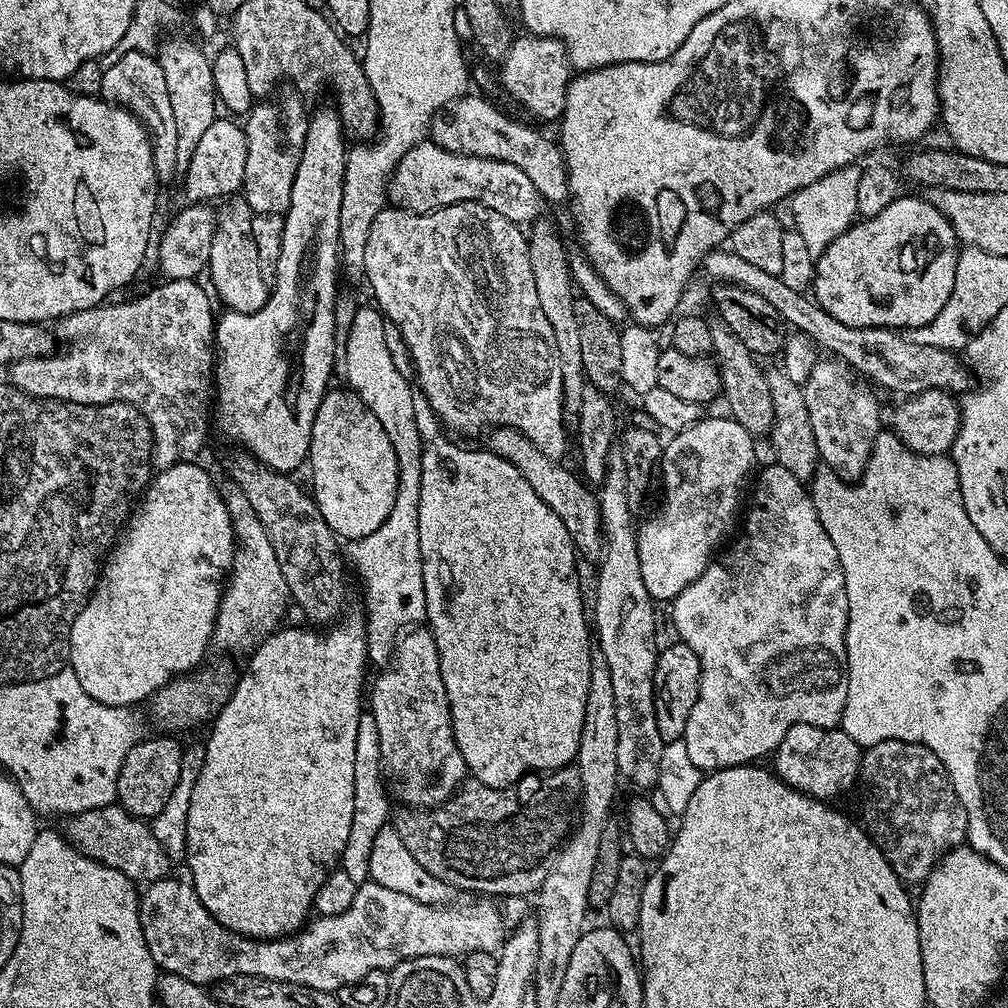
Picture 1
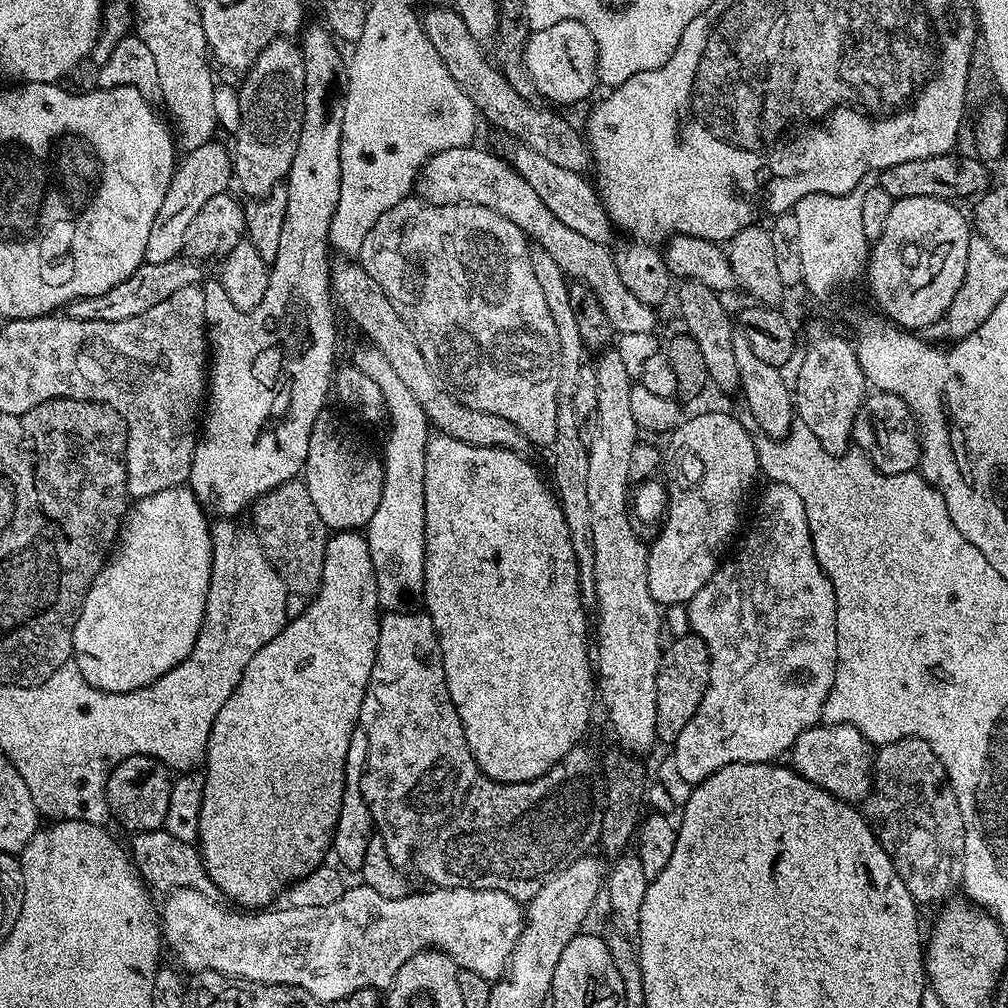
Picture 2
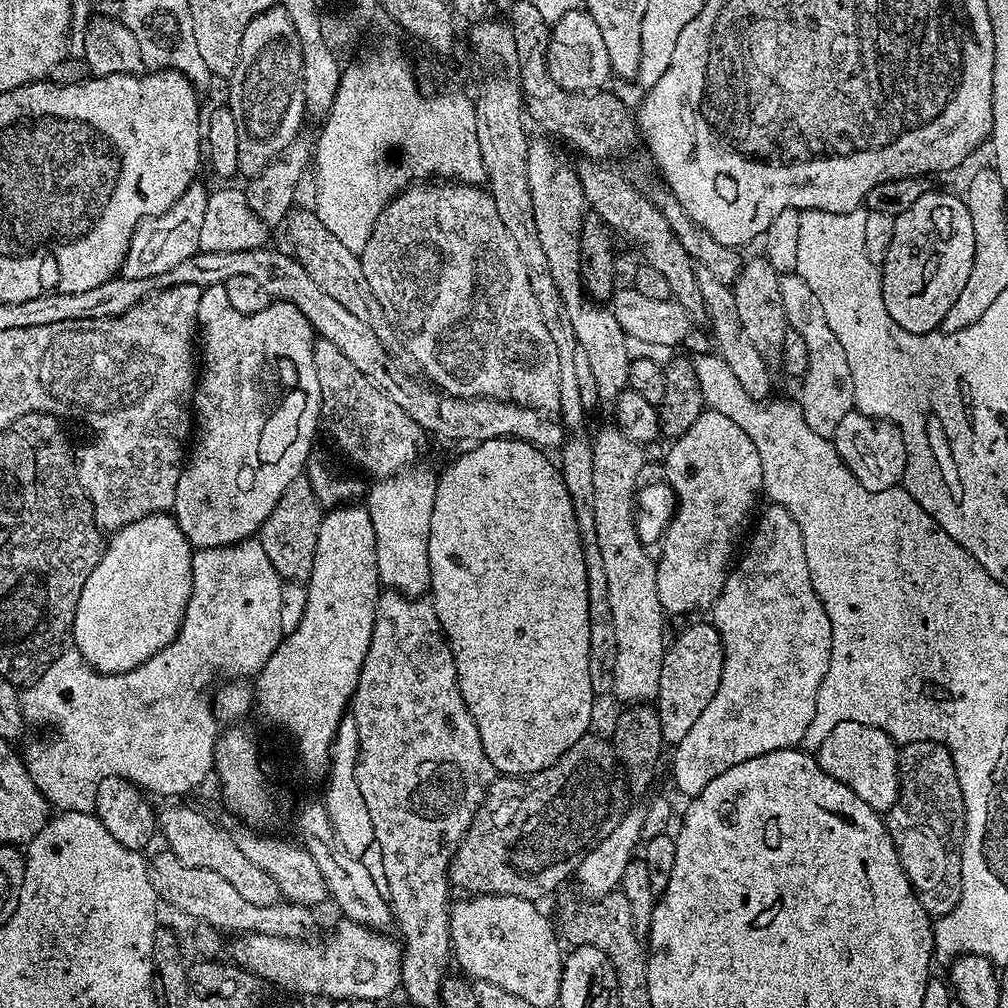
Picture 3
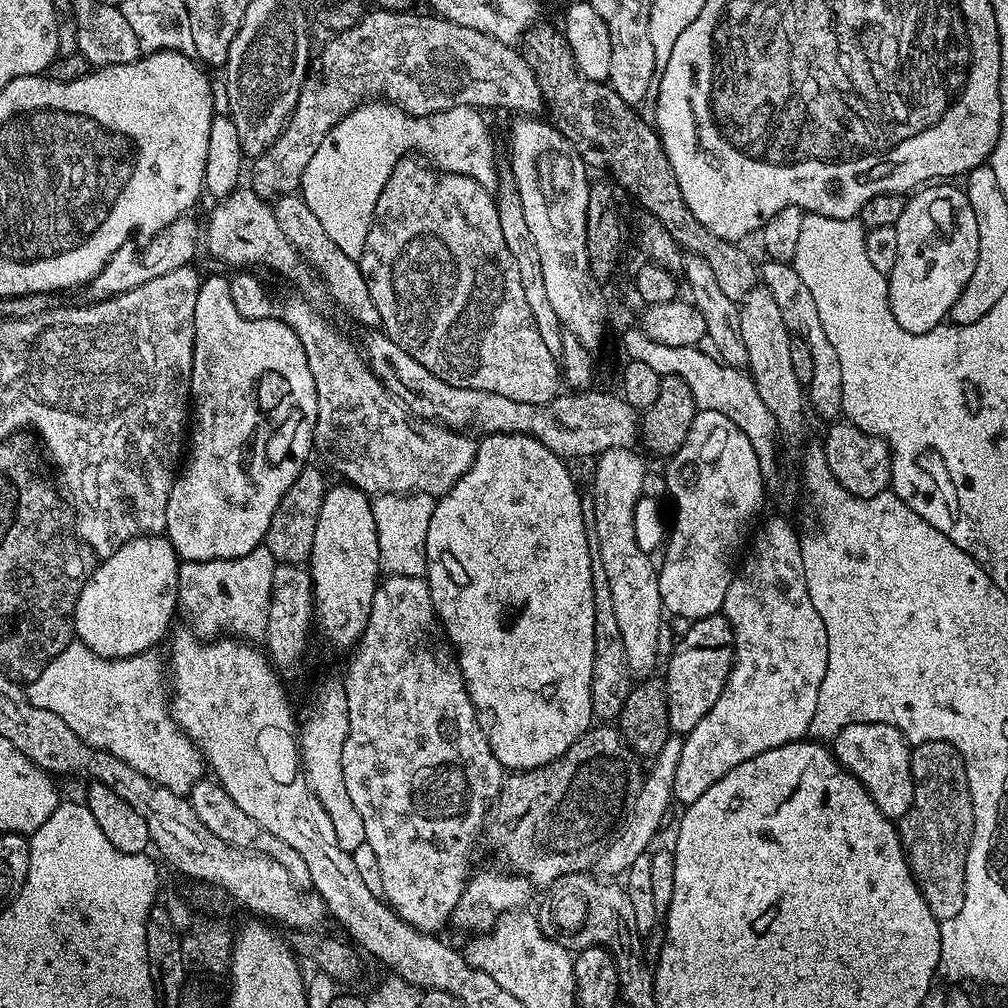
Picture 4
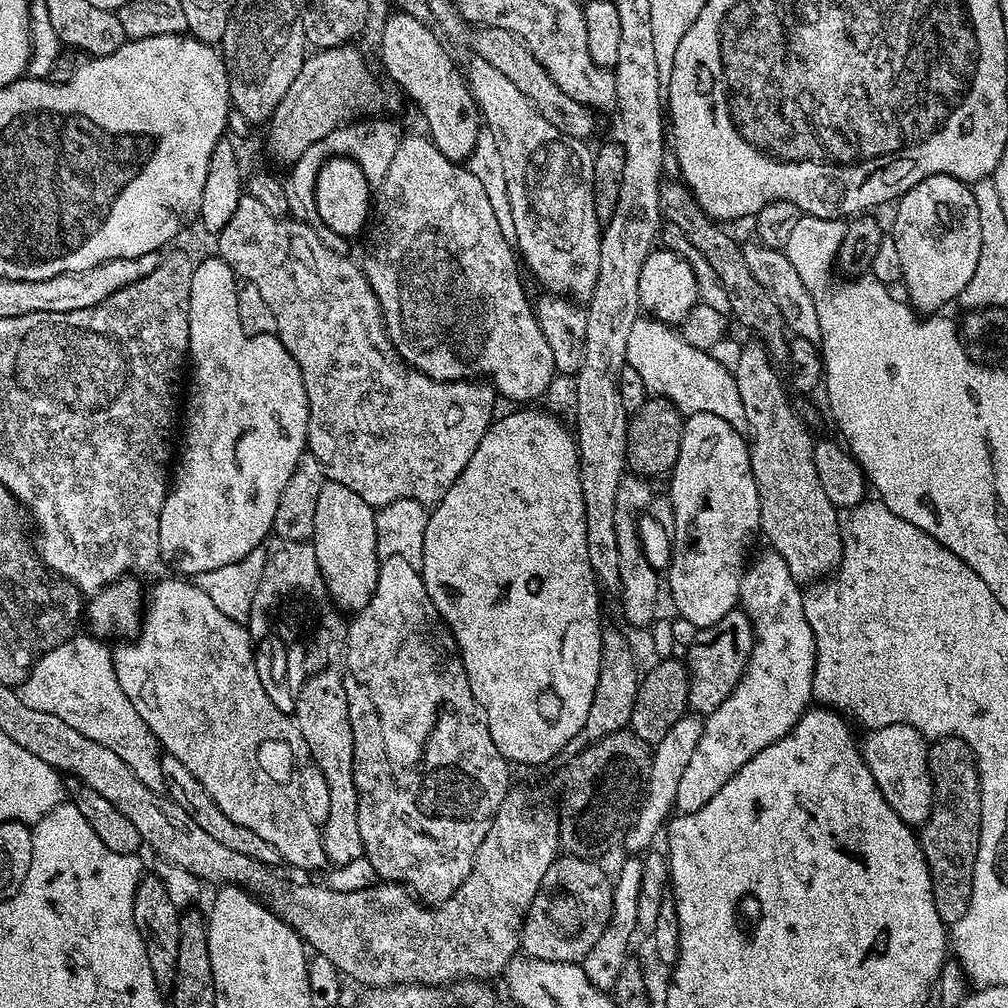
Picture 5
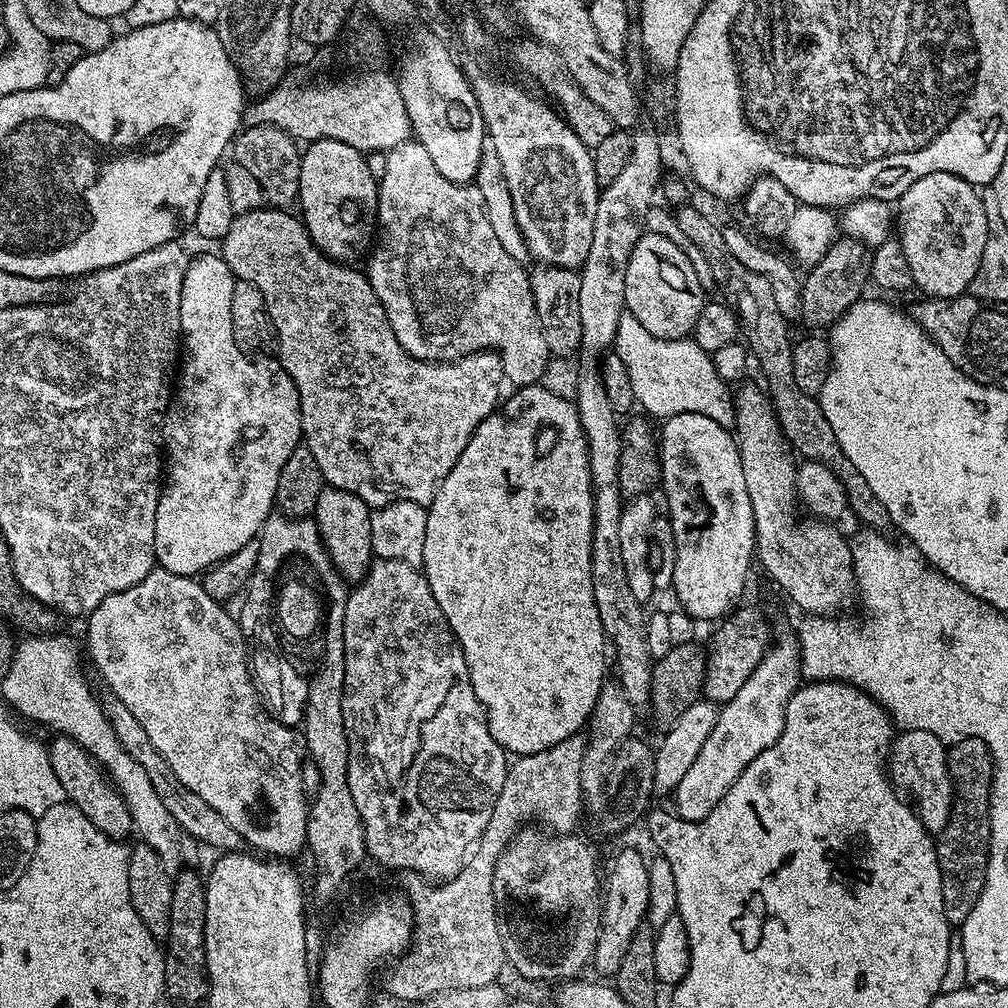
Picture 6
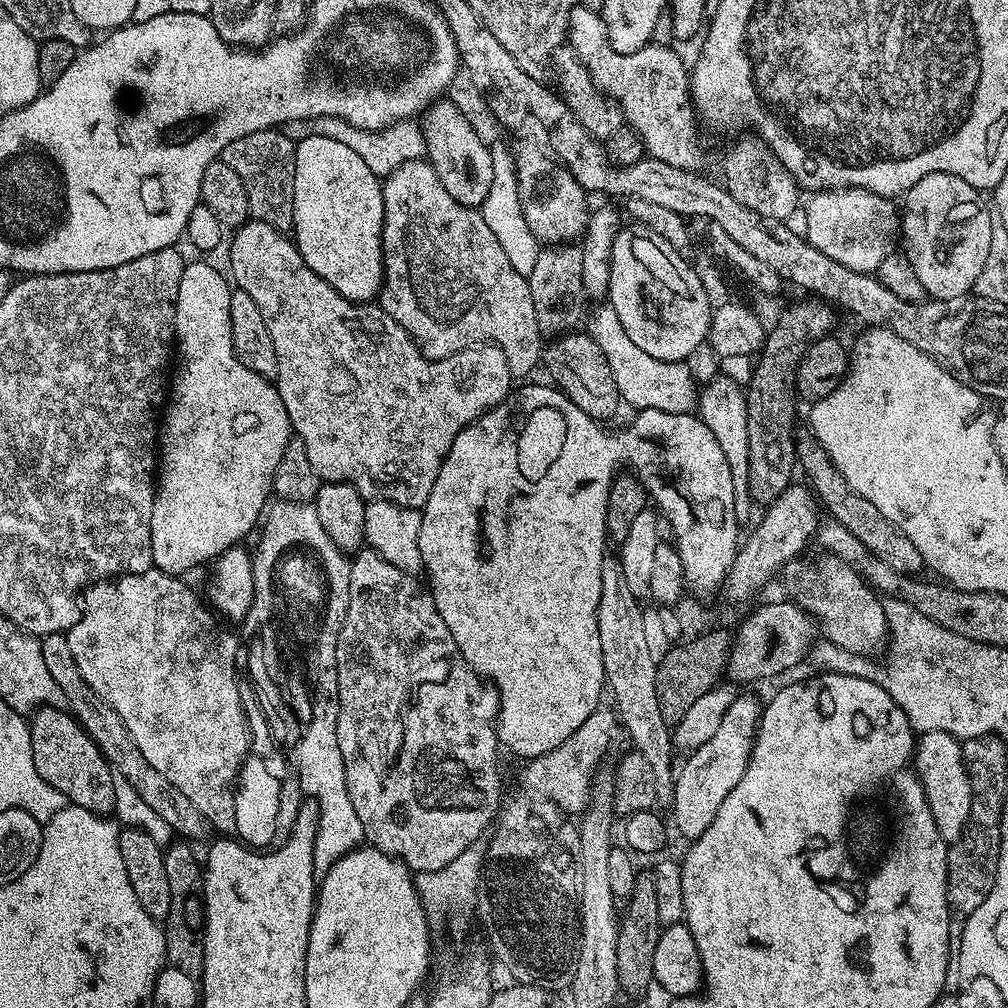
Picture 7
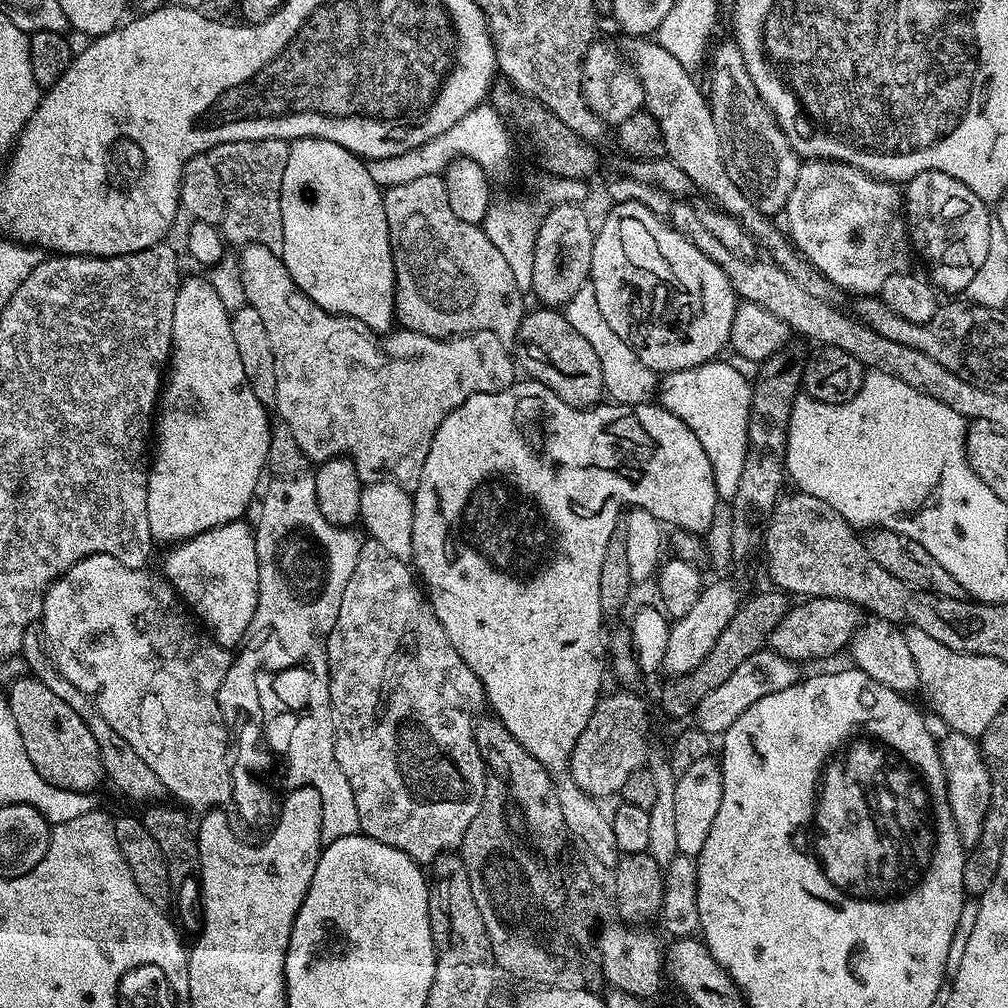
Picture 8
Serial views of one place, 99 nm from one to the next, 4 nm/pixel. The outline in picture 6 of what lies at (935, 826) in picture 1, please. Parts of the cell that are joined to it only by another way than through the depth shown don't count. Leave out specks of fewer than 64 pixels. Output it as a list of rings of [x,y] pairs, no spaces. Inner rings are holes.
[[[962,738],[948,748],[948,773],[952,779],[952,813],[948,825],[935,837],[938,866],[942,870],[942,902],[949,925],[964,923],[982,894],[990,842],[992,751],[982,738]]]

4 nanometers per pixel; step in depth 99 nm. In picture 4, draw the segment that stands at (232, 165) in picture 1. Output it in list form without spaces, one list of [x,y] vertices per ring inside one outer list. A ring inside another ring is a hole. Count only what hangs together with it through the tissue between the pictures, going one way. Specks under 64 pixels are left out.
[[[195,215],[179,216],[170,226],[151,233],[141,248],[125,246],[111,256],[106,266],[95,278],[89,280],[86,291],[93,299],[107,299],[110,296],[121,296],[124,292],[134,290],[153,278],[162,278],[162,274],[170,274],[170,270],[187,268],[196,256],[196,247],[202,244],[202,228],[196,225]]]

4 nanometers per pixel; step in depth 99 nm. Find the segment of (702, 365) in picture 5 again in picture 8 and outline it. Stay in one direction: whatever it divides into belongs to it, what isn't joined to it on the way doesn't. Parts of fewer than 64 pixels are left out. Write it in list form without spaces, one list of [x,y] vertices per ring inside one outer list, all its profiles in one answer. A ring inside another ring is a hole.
[[[591,283],[582,286],[578,294],[574,294],[572,301],[563,309],[565,318],[590,342],[590,347],[594,349],[594,354],[598,354],[598,363],[602,365],[602,382],[604,391],[609,401],[618,404],[642,404],[653,399],[654,393],[658,388],[657,373],[650,371],[649,368],[641,365],[640,361],[634,358],[632,347],[606,323],[606,318],[602,318],[602,310],[598,310],[596,295]],[[653,391],[653,392],[652,392]]]

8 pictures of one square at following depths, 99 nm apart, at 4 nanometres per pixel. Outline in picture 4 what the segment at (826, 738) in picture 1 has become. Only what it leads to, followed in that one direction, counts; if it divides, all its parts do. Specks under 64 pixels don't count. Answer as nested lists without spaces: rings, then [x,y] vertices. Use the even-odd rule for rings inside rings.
[[[858,722],[846,726],[830,741],[830,751],[837,762],[874,798],[874,806],[893,822],[910,810],[914,798],[914,782],[910,774],[910,745],[894,726],[882,722]]]

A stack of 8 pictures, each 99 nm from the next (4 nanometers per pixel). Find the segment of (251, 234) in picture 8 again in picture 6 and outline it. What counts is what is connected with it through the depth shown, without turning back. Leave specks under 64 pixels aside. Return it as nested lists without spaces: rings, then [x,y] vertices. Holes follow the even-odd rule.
[[[251,125],[235,137],[230,148],[231,155],[236,155],[235,163],[258,180],[265,201],[271,207],[291,207],[300,193],[302,152],[288,135],[285,129],[276,125]]]

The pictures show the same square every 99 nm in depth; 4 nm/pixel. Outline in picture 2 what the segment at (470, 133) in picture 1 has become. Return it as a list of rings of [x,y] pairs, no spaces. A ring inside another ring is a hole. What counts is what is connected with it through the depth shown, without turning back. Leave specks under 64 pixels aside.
[[[517,145],[516,148],[512,156],[510,155],[511,163],[516,173],[526,178],[530,186],[534,186],[534,194],[542,198],[542,206],[546,206],[546,210],[550,210],[550,214],[554,214],[554,218],[558,218],[562,226],[570,226],[570,230],[582,234],[582,238],[590,238],[590,242],[611,245],[614,235],[612,219],[606,214],[604,204],[600,201],[600,193],[594,187],[593,181],[586,180],[588,178],[579,172],[557,166],[550,158],[545,158],[524,145]]]

